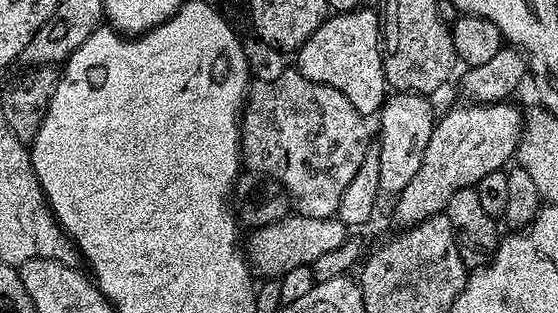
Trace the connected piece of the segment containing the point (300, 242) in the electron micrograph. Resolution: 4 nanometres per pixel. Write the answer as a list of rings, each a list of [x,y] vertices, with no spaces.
[[[289,215],[282,221],[253,228],[247,234],[246,260],[249,270],[257,278],[281,278],[285,273],[294,271],[294,267],[312,266],[314,259],[334,251],[334,247],[342,247],[342,243],[349,240],[349,237],[349,226],[343,225],[336,217]]]

